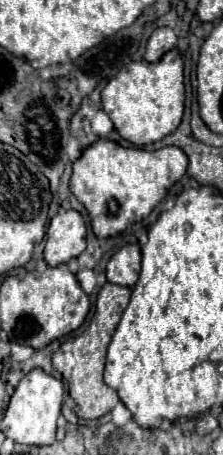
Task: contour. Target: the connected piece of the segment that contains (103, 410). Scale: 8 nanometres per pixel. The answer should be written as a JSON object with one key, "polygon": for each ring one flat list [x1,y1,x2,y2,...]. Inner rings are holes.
{"polygon":[[106,283,96,299,96,313,90,321,90,325,86,327,84,333,64,341,60,345,60,349,52,355,52,365,58,373,62,373,62,377,68,383,68,393,70,397,76,401,76,409,74,413,82,419,98,419,102,415,106,415,120,399,116,389,108,387,102,379,102,371,104,371,104,363,106,363,106,347,114,335,114,329,128,305,130,299,130,287,122,287,122,285,114,285,114,283]]}

